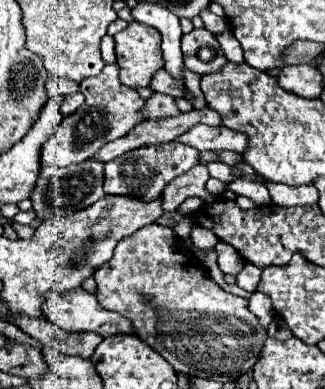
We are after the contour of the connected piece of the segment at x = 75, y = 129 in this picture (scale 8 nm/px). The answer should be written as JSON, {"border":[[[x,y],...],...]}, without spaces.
{"border":[[[105,65],[99,75],[85,77],[79,83],[79,91],[85,95],[85,103],[77,113],[63,117],[55,133],[41,147],[41,167],[69,167],[93,157],[105,143],[127,135],[137,123],[143,121],[141,105],[143,99],[131,87],[121,85],[119,67]]]}

